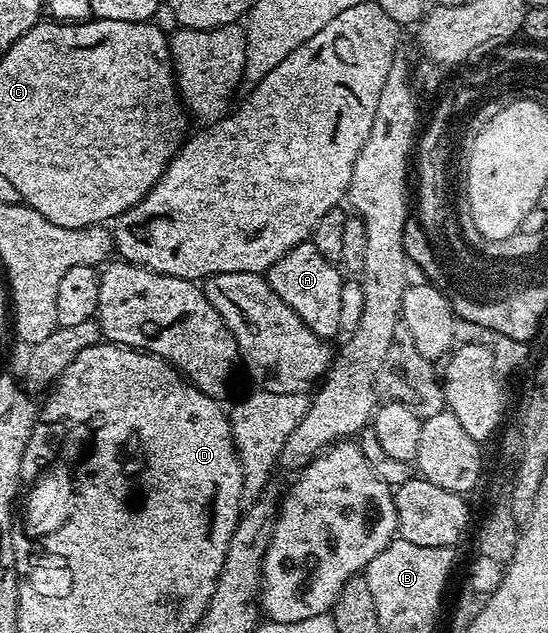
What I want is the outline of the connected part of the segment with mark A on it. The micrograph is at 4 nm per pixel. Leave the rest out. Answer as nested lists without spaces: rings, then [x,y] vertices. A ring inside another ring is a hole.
[[[311,241],[299,243],[286,252],[266,272],[266,278],[274,293],[278,293],[278,297],[282,297],[282,301],[290,305],[290,309],[294,309],[318,337],[331,340],[332,335],[341,334],[338,316],[342,309],[342,271],[337,264],[326,261]]]

